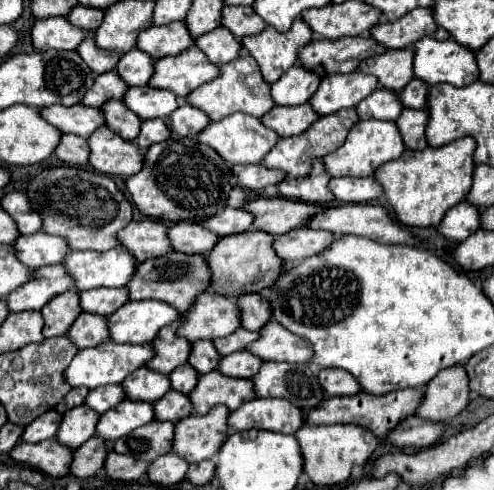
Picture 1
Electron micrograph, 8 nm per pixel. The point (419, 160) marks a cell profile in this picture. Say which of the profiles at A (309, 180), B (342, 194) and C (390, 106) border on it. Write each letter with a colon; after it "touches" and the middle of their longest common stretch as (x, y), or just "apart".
A: apart
B: touches (379, 183)
C: apart

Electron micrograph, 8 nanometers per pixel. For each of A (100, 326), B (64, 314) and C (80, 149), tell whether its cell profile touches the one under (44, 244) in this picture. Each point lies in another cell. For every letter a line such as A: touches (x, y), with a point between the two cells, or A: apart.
A: apart
B: apart
C: apart

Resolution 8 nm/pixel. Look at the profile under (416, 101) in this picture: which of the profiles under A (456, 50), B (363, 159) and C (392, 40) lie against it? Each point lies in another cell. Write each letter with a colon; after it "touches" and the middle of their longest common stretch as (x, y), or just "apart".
A: touches (423, 80)
B: apart
C: apart

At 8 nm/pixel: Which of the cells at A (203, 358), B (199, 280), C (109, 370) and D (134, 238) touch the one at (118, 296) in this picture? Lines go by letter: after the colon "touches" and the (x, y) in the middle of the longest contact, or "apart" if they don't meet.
A: apart
B: touches (128, 292)
C: apart
D: apart

